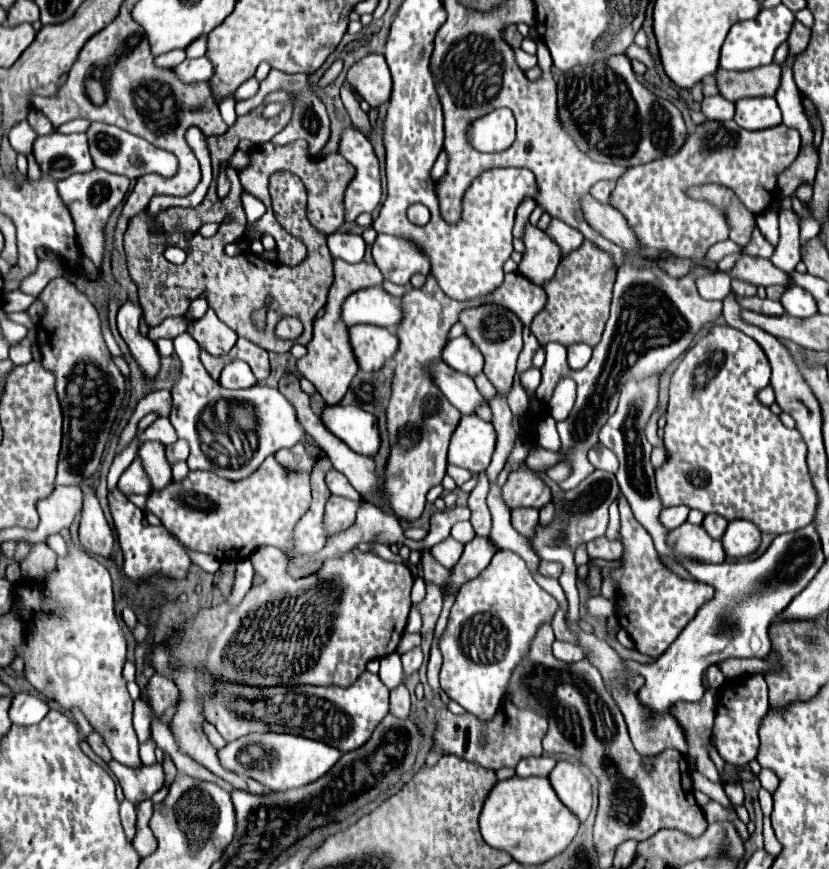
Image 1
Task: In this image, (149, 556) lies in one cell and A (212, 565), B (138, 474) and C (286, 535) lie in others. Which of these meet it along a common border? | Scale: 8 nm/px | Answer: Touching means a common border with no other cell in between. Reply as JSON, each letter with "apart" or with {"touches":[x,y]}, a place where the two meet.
{"A":{"touches":[188,555]},"B":{"touches":[122,491]},"C":{"touches":[173,535]}}

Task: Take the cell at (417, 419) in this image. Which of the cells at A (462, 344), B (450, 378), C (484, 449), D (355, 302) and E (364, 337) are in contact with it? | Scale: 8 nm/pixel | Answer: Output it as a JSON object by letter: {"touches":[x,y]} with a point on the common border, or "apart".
{"A":{"touches":[444,348]},"B":{"touches":[442,391]},"C":{"touches":[451,437]},"D":{"touches":[402,316]},"E":{"touches":[398,345]}}

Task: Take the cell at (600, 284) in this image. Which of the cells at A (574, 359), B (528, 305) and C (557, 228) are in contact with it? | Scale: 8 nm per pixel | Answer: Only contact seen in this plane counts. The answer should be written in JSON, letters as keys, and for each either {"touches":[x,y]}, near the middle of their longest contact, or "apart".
{"A":{"touches":[581,343]},"B":{"touches":[543,305]},"C":{"touches":[573,249]}}

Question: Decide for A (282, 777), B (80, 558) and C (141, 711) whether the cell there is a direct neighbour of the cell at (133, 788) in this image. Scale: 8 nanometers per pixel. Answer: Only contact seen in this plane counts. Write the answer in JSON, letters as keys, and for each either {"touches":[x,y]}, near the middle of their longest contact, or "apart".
{"A":"apart","B":{"touches":[127,765]},"C":"apart"}

